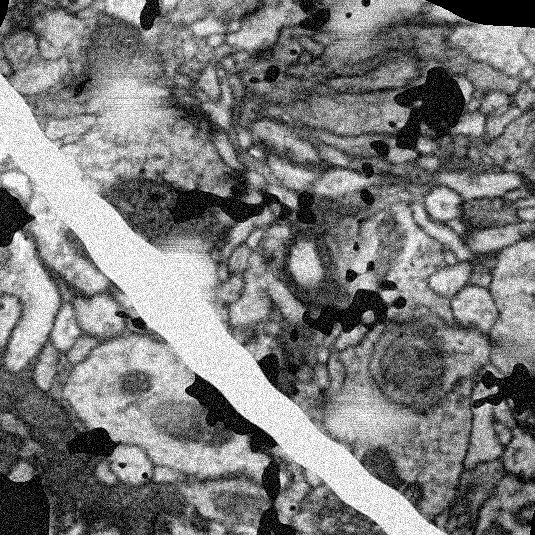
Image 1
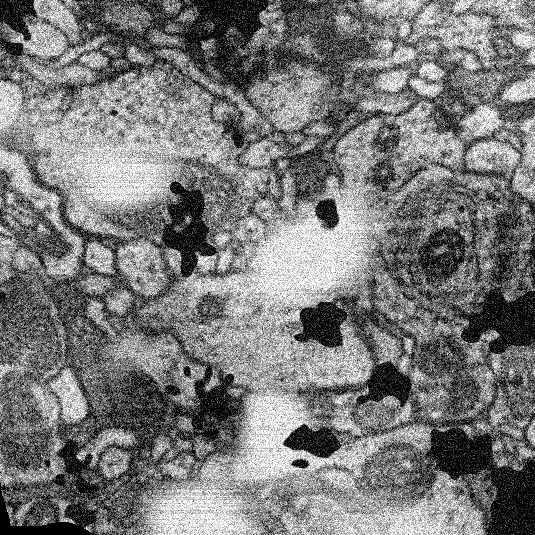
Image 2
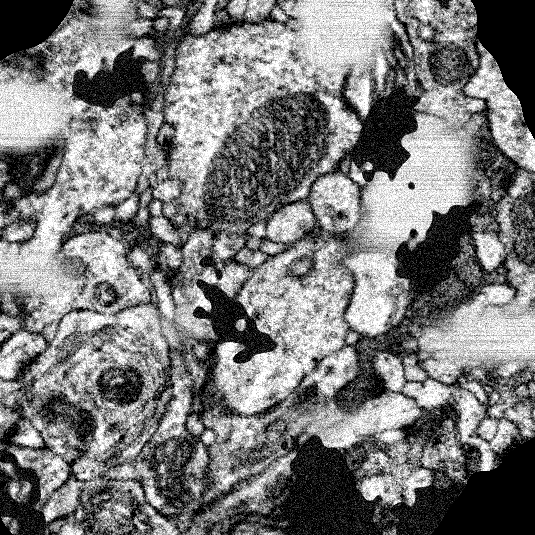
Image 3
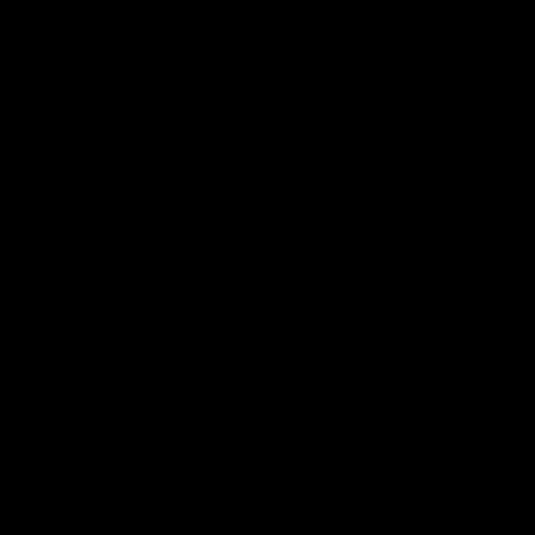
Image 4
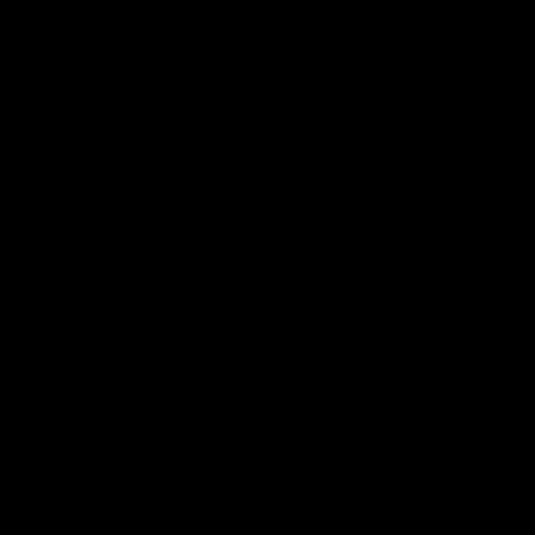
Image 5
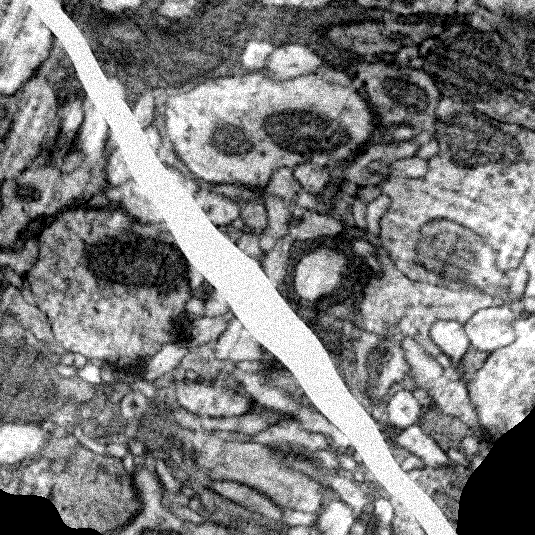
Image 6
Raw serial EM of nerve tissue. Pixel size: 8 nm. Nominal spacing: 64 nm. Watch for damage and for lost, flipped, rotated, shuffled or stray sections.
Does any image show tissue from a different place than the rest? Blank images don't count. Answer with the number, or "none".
none

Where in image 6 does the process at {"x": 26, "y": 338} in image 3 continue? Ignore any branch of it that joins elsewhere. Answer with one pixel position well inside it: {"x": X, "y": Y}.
{"x": 489, "y": 329}

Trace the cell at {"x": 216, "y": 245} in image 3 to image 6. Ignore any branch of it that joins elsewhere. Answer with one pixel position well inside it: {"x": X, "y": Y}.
{"x": 249, "y": 246}

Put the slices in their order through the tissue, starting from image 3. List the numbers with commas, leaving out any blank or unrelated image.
3, 2, 1, 6

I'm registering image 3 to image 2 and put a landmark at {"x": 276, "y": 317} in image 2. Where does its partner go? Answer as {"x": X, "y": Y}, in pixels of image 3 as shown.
{"x": 274, "y": 315}

